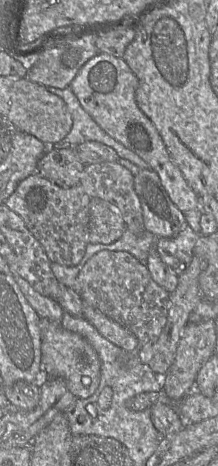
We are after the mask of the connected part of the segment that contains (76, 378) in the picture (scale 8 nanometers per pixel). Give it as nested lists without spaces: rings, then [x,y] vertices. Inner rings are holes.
[[[42,323],[41,368],[49,377],[60,377],[76,397],[86,399],[93,395],[100,383],[101,362],[90,343],[77,333],[63,328],[60,323]]]

